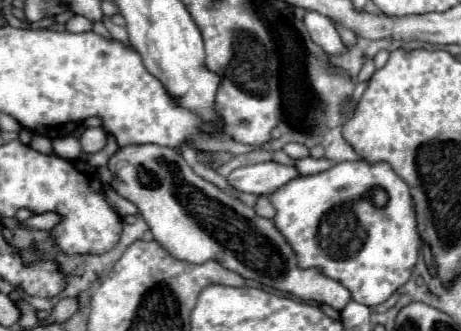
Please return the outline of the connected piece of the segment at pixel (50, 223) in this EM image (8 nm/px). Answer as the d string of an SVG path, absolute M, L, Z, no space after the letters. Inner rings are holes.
M47 212L47 214L41 214L41 216L31 216L31 218L27 218L21 226L23 226L23 228L33 228L33 230L51 230L59 220L61 220L59 214Z

